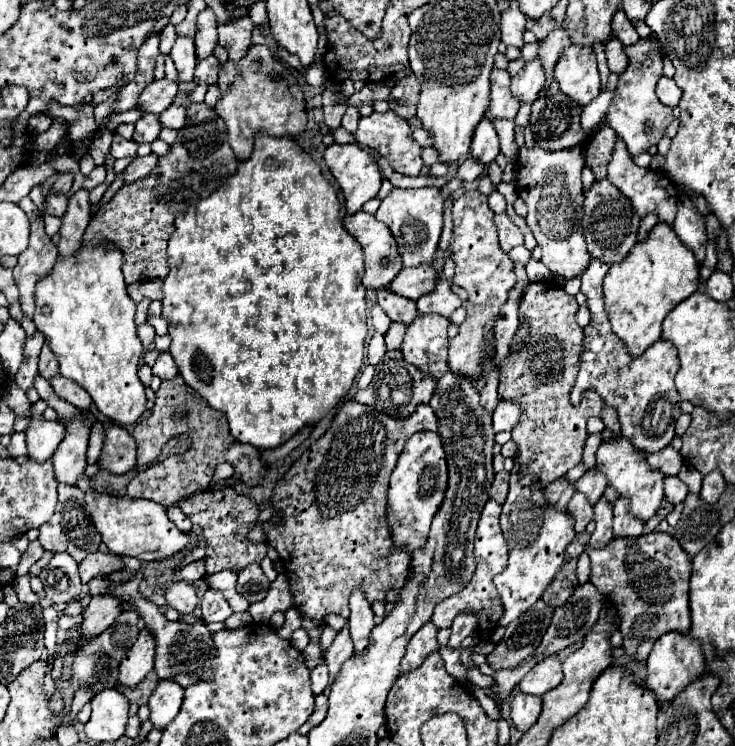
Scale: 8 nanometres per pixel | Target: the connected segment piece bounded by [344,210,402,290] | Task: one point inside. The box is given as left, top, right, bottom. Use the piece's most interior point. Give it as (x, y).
(382, 262)

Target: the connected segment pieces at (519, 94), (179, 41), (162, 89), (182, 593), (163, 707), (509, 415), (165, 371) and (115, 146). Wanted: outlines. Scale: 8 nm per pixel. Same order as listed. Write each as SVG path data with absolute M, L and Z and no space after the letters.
M532 60L528 62L520 72L518 76L512 78L512 96L516 96L516 100L520 100L522 104L532 104L536 98L538 98L538 92L540 88L546 84L546 78L544 78L544 68L540 64L540 60Z
M176 38L172 52L170 52L176 70L178 70L178 80L180 82L194 82L194 68L196 68L196 48L192 38Z
M160 78L160 80L154 80L152 84L148 84L148 88L144 88L144 92L140 94L138 98L138 108L142 112L154 112L154 114L160 114L164 112L174 96L178 94L178 84L168 80L168 78Z
M174 582L166 588L166 602L170 608L178 610L180 614L188 614L196 608L198 596L196 586L190 582Z
M160 682L158 688L150 696L150 722L154 728L166 728L172 718L176 718L180 704L184 698L184 690L174 682Z
M500 400L494 414L492 414L492 426L494 432L504 432L512 430L516 422L520 420L520 406L514 400Z
M162 352L160 358L156 360L156 364L152 366L152 372L156 376L160 376L162 380L172 380L174 376L178 376L178 368L170 356L170 352Z
M114 134L114 142L112 142L112 156L114 158L134 158L138 150L138 144L134 140L124 140L122 136Z

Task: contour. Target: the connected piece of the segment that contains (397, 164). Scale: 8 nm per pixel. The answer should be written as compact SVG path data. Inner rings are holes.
M388 110L388 112L372 112L370 116L362 116L358 122L358 130L354 132L354 138L358 142L364 142L366 146L378 150L390 162L390 166L396 172L406 174L406 176L418 176L420 174L422 146L412 138L410 124L402 116L396 116L396 112Z

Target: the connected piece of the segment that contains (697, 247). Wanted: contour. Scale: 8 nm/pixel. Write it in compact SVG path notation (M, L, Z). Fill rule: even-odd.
M680 198L678 202L678 214L672 224L676 236L680 242L690 248L698 260L698 264L704 262L704 248L706 248L706 226L704 218L694 210L690 198Z

